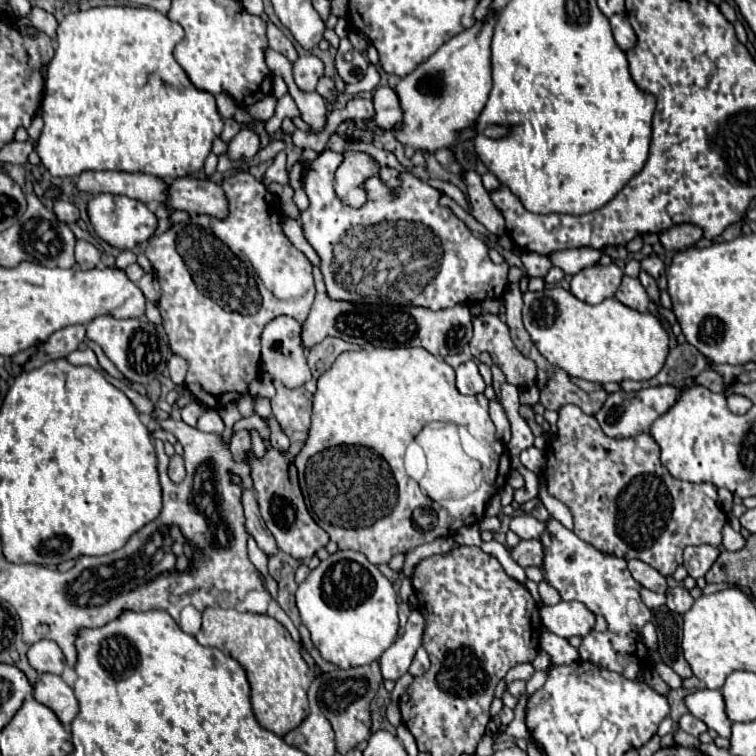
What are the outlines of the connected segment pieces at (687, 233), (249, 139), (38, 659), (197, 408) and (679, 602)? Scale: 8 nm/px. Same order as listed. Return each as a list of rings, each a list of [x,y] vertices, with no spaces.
[[[680,224],[672,226],[670,230],[660,234],[660,242],[666,250],[684,250],[690,248],[696,240],[702,238],[702,230],[694,224]]]
[[[242,128],[228,144],[228,156],[232,160],[248,160],[260,148],[260,136],[252,128]]]
[[[38,640],[28,648],[28,662],[36,672],[52,672],[62,674],[64,670],[64,654],[60,652],[58,644],[52,640]]]
[[[194,400],[194,402],[190,402],[188,406],[184,406],[182,408],[182,420],[188,424],[188,426],[196,426],[196,420],[198,420],[198,416],[204,412],[204,406],[198,402],[198,400]]]
[[[676,586],[676,588],[666,592],[666,606],[672,612],[684,614],[684,612],[688,612],[692,608],[692,604],[694,604],[694,598],[690,596],[690,592],[684,586]]]

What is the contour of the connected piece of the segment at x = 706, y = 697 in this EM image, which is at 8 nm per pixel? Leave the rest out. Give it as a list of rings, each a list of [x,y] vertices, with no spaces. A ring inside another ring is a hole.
[[[696,690],[684,696],[684,704],[690,710],[692,716],[700,718],[708,728],[716,730],[718,736],[730,738],[730,726],[732,722],[726,716],[724,710],[724,698],[720,690]]]

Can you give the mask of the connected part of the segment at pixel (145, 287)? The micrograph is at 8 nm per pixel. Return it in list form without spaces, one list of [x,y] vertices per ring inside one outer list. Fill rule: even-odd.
[[[152,272],[142,276],[142,280],[138,282],[138,288],[144,292],[146,300],[150,300],[154,304],[158,302],[158,298],[160,298],[160,284],[158,284],[158,280],[156,280],[156,276]]]

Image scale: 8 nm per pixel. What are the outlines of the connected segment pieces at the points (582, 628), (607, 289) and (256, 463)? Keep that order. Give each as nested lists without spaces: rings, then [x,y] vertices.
[[[558,602],[554,606],[540,608],[544,626],[556,636],[586,636],[594,628],[596,616],[582,602]]]
[[[616,264],[608,266],[590,266],[580,270],[576,276],[572,276],[570,292],[588,304],[598,304],[606,298],[612,298],[620,286],[622,270]]]
[[[294,442],[286,454],[280,454],[276,448],[266,450],[266,456],[262,460],[250,458],[252,466],[252,480],[254,490],[258,494],[260,514],[272,532],[272,536],[278,542],[278,548],[290,554],[296,560],[306,560],[316,554],[318,548],[328,544],[328,534],[314,522],[310,512],[306,510],[300,486],[298,486],[298,472],[294,466],[294,456],[300,452],[302,442]]]

